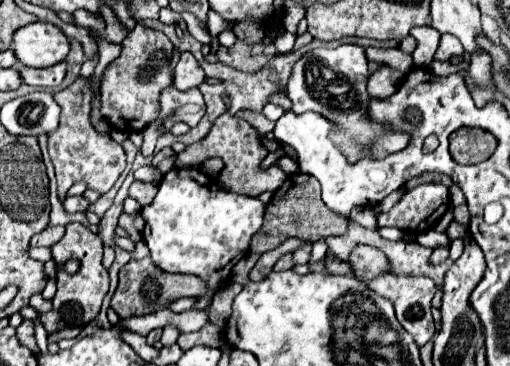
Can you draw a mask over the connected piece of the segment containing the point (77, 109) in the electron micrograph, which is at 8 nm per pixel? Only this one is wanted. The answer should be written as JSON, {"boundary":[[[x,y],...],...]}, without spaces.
{"boundary":[[[78,78],[74,80],[68,88],[60,90],[54,94],[56,104],[62,108],[60,112],[60,124],[58,130],[48,132],[48,152],[50,160],[56,170],[56,180],[58,180],[58,198],[64,200],[68,188],[84,180],[88,188],[100,190],[102,194],[108,192],[122,170],[126,168],[126,154],[118,142],[114,142],[110,136],[100,136],[90,122],[90,110],[92,110],[92,88],[88,80]]]}

